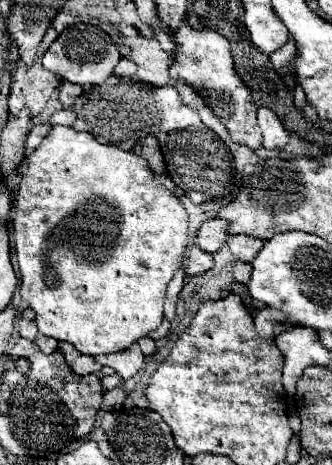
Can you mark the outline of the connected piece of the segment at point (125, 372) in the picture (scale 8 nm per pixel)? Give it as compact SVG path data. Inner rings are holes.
M137 342L131 344L127 350L105 354L105 356L95 356L95 360L99 364L111 366L121 378L133 378L143 368L143 352Z

